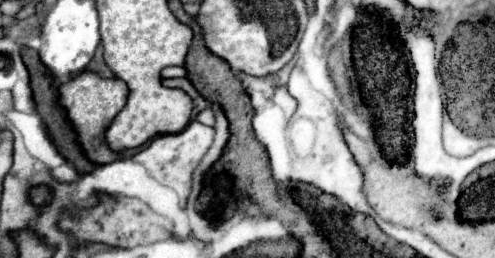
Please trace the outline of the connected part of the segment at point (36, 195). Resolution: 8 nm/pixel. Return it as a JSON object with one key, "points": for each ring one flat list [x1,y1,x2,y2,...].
{"points":[[44,184,34,186,34,188,30,190,30,202,32,202,34,206,46,206,50,200,52,200,52,192,50,192]]}

